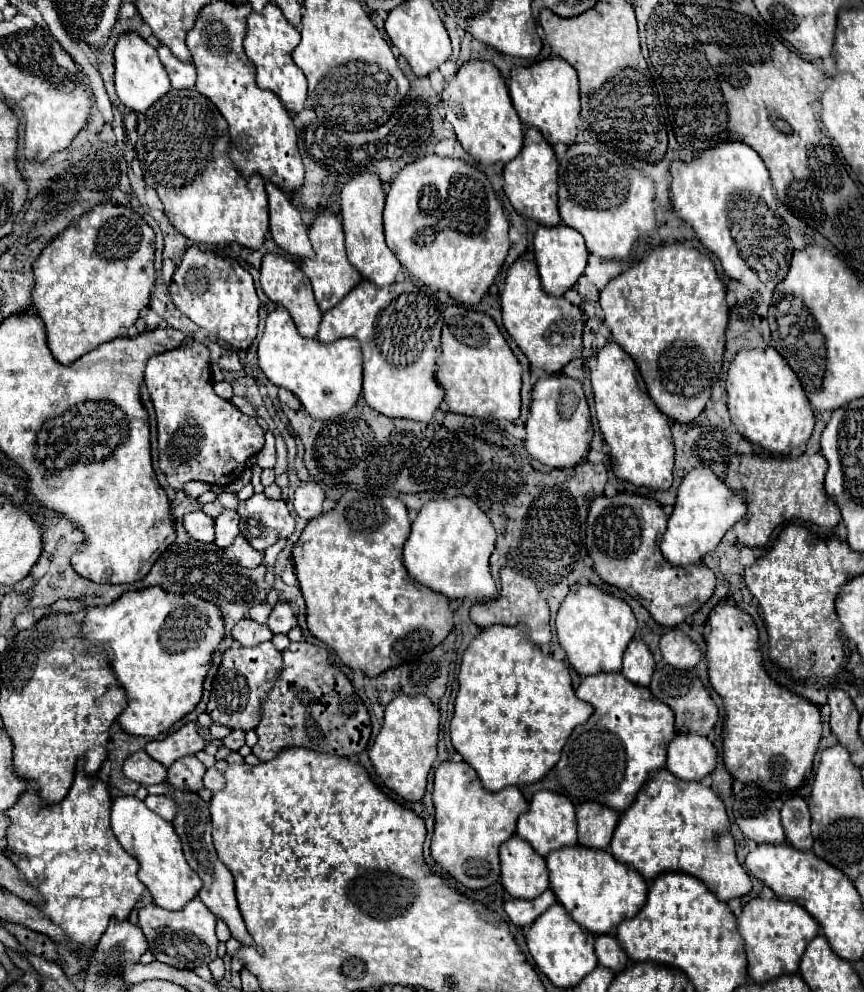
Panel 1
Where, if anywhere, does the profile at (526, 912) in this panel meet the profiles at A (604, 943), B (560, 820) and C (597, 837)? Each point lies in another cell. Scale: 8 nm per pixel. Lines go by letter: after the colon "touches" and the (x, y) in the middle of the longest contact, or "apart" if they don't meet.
A: apart
B: apart
C: apart

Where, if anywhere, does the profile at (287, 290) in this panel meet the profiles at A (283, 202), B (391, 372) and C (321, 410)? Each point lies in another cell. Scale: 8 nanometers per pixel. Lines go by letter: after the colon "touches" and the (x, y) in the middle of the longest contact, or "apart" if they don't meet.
A: touches (288, 255)
B: touches (319, 324)
C: touches (295, 322)

